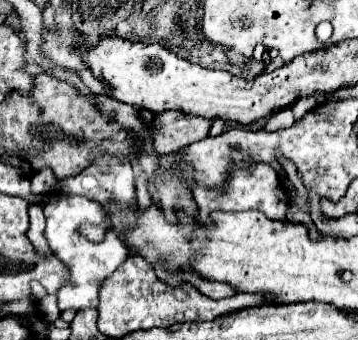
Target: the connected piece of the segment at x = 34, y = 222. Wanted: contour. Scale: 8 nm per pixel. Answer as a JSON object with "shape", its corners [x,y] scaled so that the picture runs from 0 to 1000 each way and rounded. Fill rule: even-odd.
{"shape":[[[89,600],[78,612],[81,674],[75,697],[115,756],[131,756],[145,741],[123,697],[126,638],[115,603]]]}

